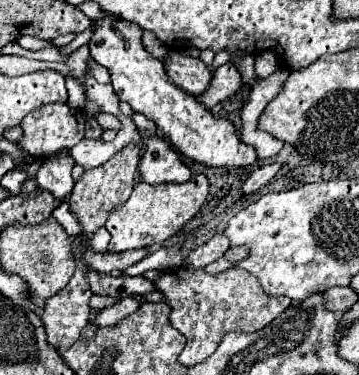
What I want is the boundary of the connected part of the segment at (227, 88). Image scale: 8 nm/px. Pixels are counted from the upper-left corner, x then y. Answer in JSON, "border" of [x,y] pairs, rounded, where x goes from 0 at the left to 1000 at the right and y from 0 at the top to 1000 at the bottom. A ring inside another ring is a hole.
{"border":[[[632,165],[599,187],[588,240],[571,256],[554,256],[554,272],[565,272],[577,291],[593,288],[610,272],[632,267],[643,251],[655,251],[655,240],[666,240],[671,229],[677,229],[671,192],[649,165]]]}

